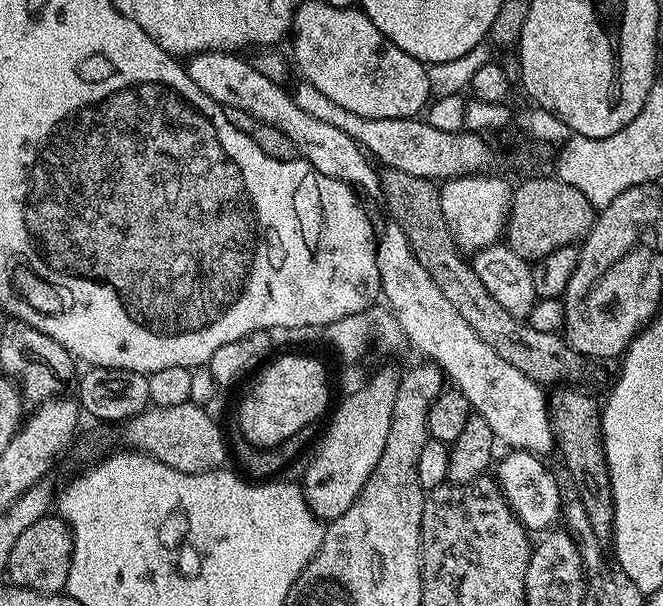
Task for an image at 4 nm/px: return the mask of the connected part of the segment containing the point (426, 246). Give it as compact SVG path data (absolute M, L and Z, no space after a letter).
M384 168L380 172L380 191L382 201L388 207L391 223L398 225L402 234L406 234L406 242L410 242L410 250L414 250L414 258L422 262L426 274L434 278L438 290L458 310L458 315L466 321L466 326L498 354L514 370L522 370L526 378L541 386L560 386L565 382L576 382L584 372L585 357L575 352L563 335L554 332L539 332L527 322L507 312L501 303L494 300L482 281L476 275L465 253L454 242L450 234L450 226L446 226L446 217L442 215L439 187L433 181L402 174L402 170Z

